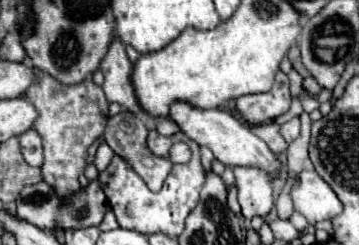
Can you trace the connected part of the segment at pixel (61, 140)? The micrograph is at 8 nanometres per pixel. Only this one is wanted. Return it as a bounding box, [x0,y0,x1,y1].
[26,72,108,198]

